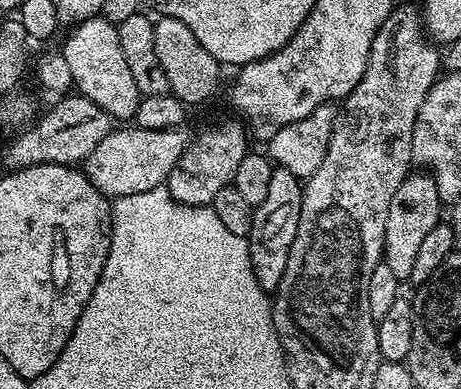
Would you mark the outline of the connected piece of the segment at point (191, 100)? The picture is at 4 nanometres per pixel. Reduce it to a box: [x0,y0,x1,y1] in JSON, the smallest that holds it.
[154,17,222,107]

